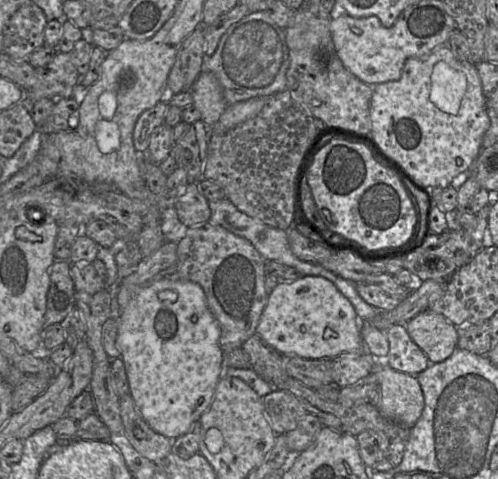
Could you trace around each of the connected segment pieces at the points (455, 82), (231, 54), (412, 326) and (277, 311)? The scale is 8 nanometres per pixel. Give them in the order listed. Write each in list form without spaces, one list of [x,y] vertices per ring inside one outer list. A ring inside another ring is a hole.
[[[438,61],[431,75],[430,100],[442,111],[457,114],[467,90],[465,74],[445,61]]]
[[[257,11],[231,25],[222,35],[215,52],[204,57],[201,72],[210,72],[218,79],[225,102],[232,105],[255,97],[269,97],[286,89],[286,72],[289,67],[289,50],[285,30],[280,28],[266,13]]]
[[[431,310],[418,314],[405,325],[410,338],[425,353],[430,364],[444,361],[457,347],[458,328]]]
[[[304,275],[291,283],[279,283],[268,296],[256,334],[280,354],[304,359],[333,359],[345,352],[367,352],[361,336],[361,320],[353,305],[330,280],[321,276]]]

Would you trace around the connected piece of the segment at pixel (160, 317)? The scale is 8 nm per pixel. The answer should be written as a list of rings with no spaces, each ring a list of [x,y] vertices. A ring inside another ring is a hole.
[[[127,248],[115,256],[115,262],[120,285],[114,290],[111,318],[117,318],[116,342],[124,363],[129,394],[149,427],[175,440],[186,434],[191,425],[207,410],[216,386],[224,374],[219,324],[209,310],[206,295],[198,283],[164,278],[145,286],[122,285],[122,279],[130,275],[135,268],[131,267],[131,255]]]

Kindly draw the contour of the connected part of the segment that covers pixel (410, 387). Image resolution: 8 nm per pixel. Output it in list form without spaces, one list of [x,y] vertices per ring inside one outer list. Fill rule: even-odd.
[[[384,360],[375,361],[373,372],[381,389],[377,406],[386,419],[407,428],[412,428],[424,409],[424,396],[417,376],[397,371]]]

